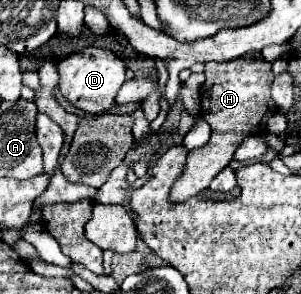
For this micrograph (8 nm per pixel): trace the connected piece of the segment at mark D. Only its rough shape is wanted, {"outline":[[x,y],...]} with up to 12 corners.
{"outline":[[86,47],[58,63],[62,95],[84,113],[114,107],[126,63]]}

